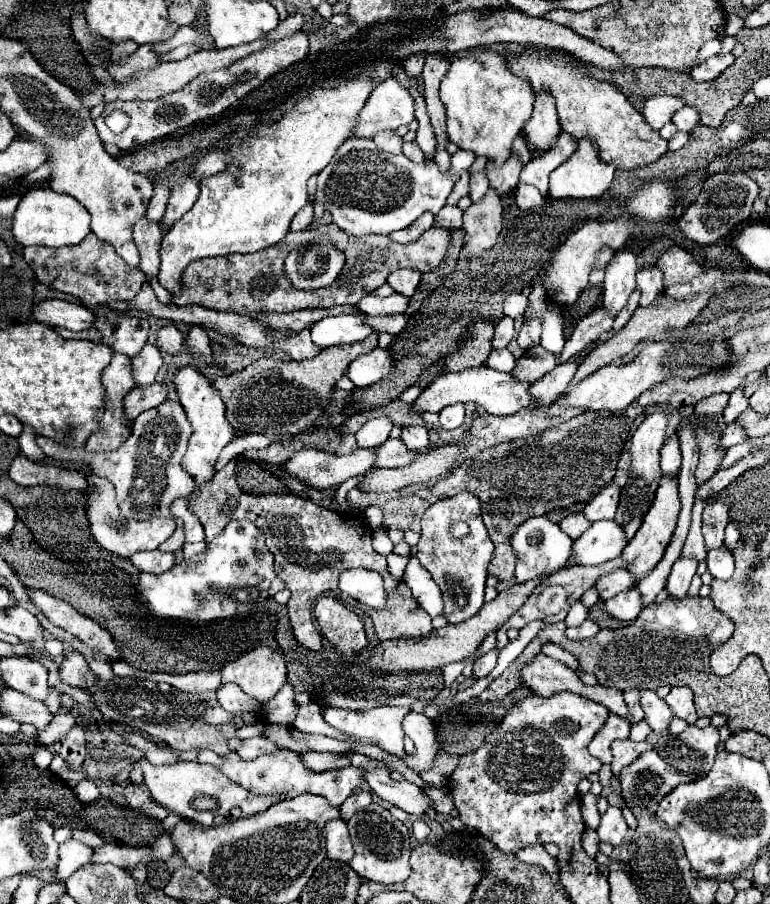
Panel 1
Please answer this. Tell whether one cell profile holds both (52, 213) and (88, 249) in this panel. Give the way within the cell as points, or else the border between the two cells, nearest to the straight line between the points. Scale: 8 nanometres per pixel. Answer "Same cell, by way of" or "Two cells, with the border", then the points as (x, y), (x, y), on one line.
Two cells, with the border (23, 248), (31, 246), (64, 248), (65, 246), (79, 245), (91, 232)

